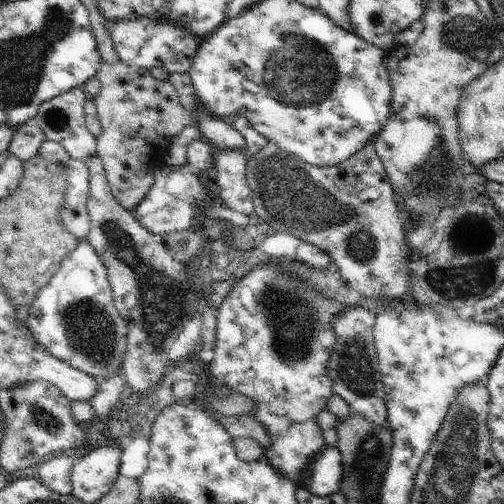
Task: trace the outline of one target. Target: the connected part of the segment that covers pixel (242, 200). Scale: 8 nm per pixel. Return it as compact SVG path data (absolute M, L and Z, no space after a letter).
M211 144L214 150L214 174L213 179L217 188L217 196L220 197L222 206L242 214L252 214L254 212L253 199L251 198L252 189L246 180L247 158L242 150L218 150Z

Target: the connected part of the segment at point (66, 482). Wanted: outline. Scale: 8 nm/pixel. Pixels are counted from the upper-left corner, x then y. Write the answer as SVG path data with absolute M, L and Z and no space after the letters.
M68 453L64 454L64 456L48 457L35 467L34 478L40 478L40 482L46 488L50 488L52 492L66 496L72 492L72 487L70 486L71 472L76 461L77 458Z

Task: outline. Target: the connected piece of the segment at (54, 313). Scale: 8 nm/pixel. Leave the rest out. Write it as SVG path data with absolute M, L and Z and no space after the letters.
M87 238L78 240L74 252L62 260L58 272L32 301L28 314L25 325L32 332L30 338L56 360L91 377L108 378L122 372L126 360L126 322L116 310L106 268Z

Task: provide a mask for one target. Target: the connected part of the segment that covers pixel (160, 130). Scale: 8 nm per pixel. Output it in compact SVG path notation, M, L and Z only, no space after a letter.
M120 60L118 64L112 64L112 66L102 61L102 68L98 70L96 78L100 81L101 86L100 93L92 97L101 124L100 136L96 137L97 152L102 158L106 180L110 183L112 196L124 210L133 213L154 186L153 174L158 167L165 164L164 157L171 140L182 134L182 130L185 128L195 125L197 118L180 104L178 92L168 79L160 82L146 68L136 70Z

